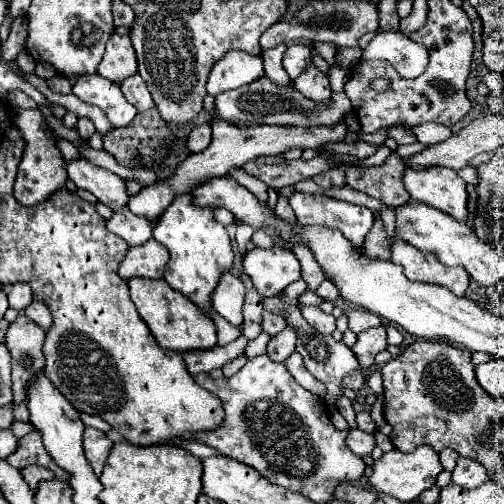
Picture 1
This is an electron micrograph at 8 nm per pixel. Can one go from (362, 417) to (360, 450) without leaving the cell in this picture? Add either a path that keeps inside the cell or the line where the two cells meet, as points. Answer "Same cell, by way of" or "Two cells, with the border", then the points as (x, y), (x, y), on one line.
Two cells, with the border (356, 427), (359, 430), (362, 430), (363, 432), (368, 432), (369, 434), (374, 435)

